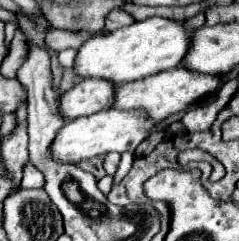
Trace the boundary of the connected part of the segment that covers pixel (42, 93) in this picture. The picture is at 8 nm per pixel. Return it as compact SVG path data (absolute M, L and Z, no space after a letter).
M34 46L30 48L26 64L22 64L18 72L18 80L24 84L28 92L28 136L30 136L30 160L40 168L40 160L44 160L44 152L48 152L48 144L52 144L52 136L62 128L60 116L56 116L56 92L52 88L52 74L50 74L50 58L48 52Z

